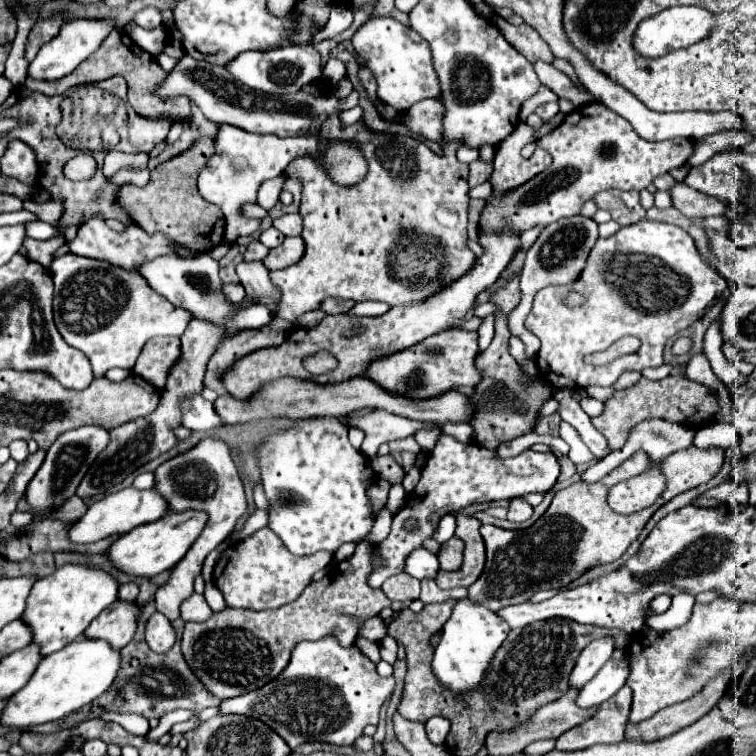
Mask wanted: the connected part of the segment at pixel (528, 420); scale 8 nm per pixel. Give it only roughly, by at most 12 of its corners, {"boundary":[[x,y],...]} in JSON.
{"boundary":[[519,275],[491,301],[495,337],[475,359],[471,395],[477,443],[531,433],[553,389],[525,377],[509,355],[507,313],[521,301]]}

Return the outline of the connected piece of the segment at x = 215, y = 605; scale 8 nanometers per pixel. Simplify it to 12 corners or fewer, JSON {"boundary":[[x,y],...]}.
{"boundary":[[211,581],[205,589],[205,599],[213,611],[227,607],[223,595]]}

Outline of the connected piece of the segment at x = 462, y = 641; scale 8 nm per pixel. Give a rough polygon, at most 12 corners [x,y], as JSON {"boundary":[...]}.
{"boundary":[[457,601],[431,661],[453,693],[475,691],[511,627]]}

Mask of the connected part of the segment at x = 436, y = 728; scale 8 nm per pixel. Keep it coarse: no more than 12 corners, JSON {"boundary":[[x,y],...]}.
{"boundary":[[431,717],[425,731],[431,743],[445,743],[449,721]]}

